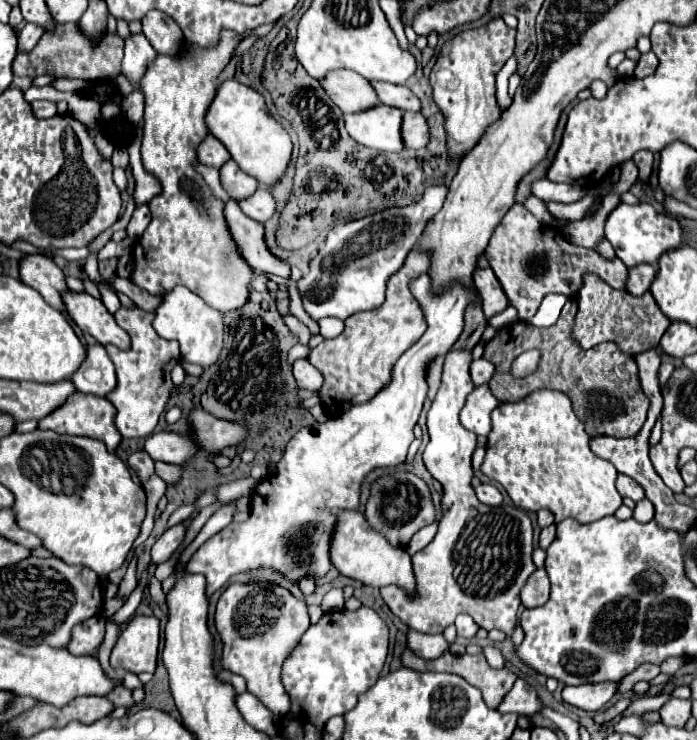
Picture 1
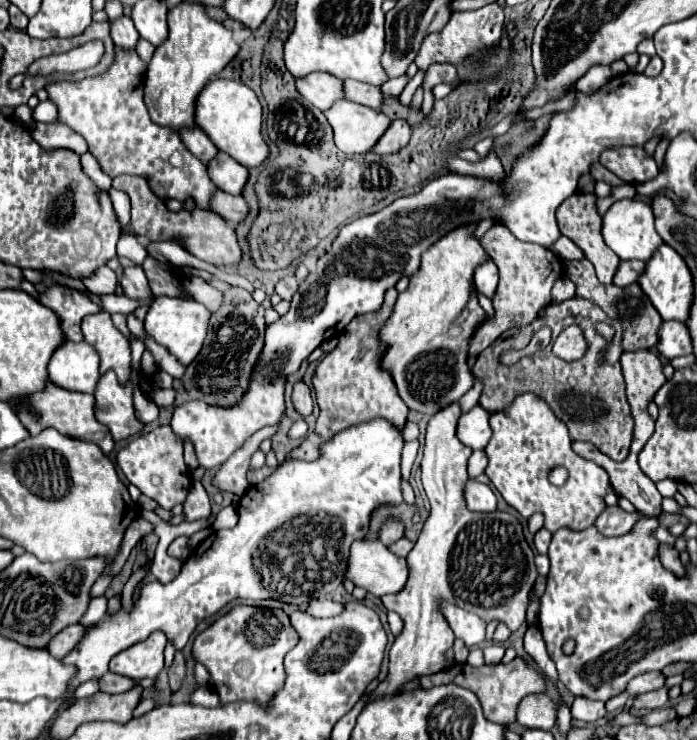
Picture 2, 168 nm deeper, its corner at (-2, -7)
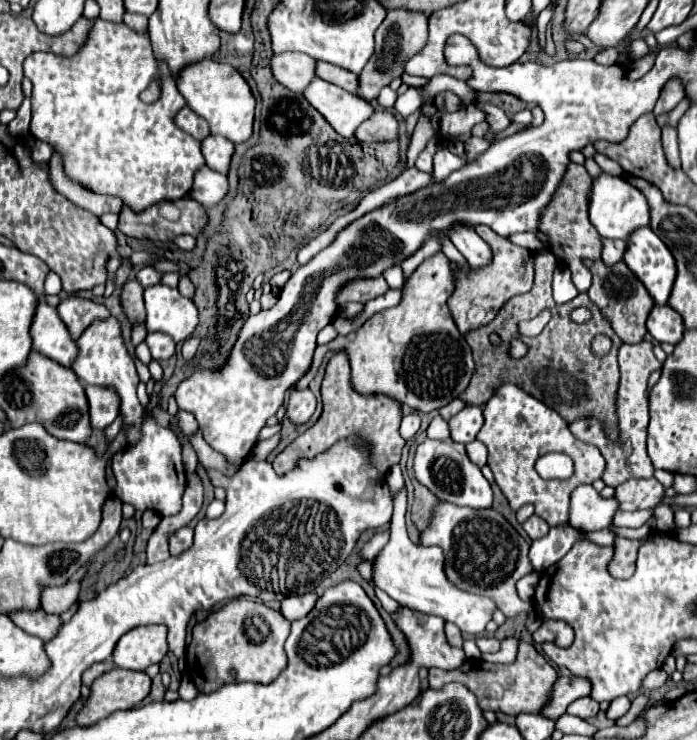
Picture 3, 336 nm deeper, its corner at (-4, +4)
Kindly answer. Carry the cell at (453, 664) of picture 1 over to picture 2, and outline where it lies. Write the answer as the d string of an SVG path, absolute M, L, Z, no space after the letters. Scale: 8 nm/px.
M514 658L508 664L496 664L496 666L490 666L490 664L470 666L466 662L452 664L448 670L442 670L442 672L436 672L430 676L420 676L422 688L432 688L432 686L440 686L440 684L458 684L458 686L464 686L464 688L472 690L474 694L478 694L480 704L484 708L484 716L496 724L512 724L516 720L518 702L524 696L544 692L544 688L546 688L542 674L536 672L534 668L530 668L522 658Z

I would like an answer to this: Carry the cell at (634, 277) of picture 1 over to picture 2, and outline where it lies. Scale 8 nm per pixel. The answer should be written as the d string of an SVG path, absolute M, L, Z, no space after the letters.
M630 260L630 262L620 262L618 266L618 272L616 272L616 278L614 278L614 284L620 286L620 288L626 288L634 282L638 282L638 278L642 276L646 264L640 262L640 260Z

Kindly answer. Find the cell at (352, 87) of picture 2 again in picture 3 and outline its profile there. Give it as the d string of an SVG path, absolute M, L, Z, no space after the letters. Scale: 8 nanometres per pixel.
M316 61L316 69L314 69L316 77L328 81L328 83L334 83L350 93L356 91L356 75L354 73L348 73L346 69L340 69L332 63L324 63L324 61Z

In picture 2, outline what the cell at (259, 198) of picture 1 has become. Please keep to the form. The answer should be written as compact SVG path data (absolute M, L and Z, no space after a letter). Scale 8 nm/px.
M218 190L218 196L214 196L214 208L212 210L222 214L222 218L228 220L230 224L240 224L250 212L250 208L242 196L230 196L222 190Z

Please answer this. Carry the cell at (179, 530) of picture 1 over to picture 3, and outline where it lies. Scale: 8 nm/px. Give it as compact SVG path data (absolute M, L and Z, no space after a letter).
M182 527L170 535L170 555L180 555L192 545L192 529Z

